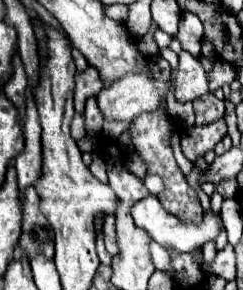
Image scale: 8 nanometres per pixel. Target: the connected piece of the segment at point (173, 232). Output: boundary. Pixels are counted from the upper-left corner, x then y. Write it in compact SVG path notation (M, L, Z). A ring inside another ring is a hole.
M149 194L149 196L143 198L143 200L139 200L139 202L133 206L131 216L133 216L135 224L137 224L139 228L147 230L149 236L151 236L157 244L165 246L165 250L175 250L175 252L193 252L193 250L201 248L205 242L215 240L217 234L223 230L223 220L221 220L221 214L219 214L219 212L213 212L213 210L209 208L209 210L203 214L201 224L185 224L183 220L177 220L177 216L169 214L169 212L161 206L161 202L157 200L157 196L153 196L153 194Z

